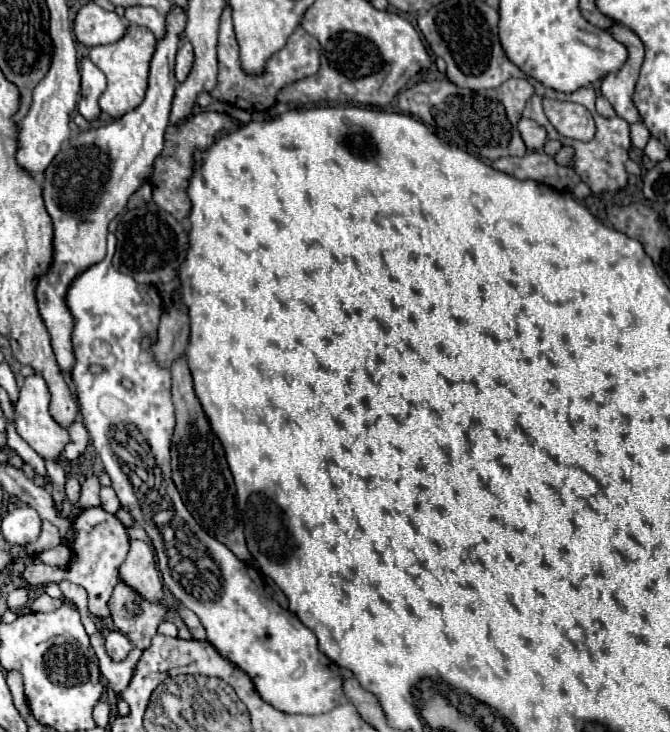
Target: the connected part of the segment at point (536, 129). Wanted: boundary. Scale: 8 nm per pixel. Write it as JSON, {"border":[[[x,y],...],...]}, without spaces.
{"border":[[[520,119],[518,123],[520,135],[528,147],[528,151],[540,151],[546,143],[546,129],[542,125],[538,125],[536,121],[530,119]]]}

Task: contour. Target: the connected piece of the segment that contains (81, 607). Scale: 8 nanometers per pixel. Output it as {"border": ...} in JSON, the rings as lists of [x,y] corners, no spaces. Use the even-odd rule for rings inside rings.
{"border":[[[62,581],[59,584],[59,587],[63,597],[67,597],[77,605],[82,623],[87,634],[91,636],[92,634],[96,633],[97,627],[89,616],[90,612],[88,611],[87,606],[86,590],[74,583],[70,583],[69,581]]]}

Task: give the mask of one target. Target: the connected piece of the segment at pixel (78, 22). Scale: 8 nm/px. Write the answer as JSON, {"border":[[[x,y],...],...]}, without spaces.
{"border":[[[86,3],[74,19],[74,37],[86,47],[106,45],[118,41],[126,31],[126,25],[116,13],[100,9],[96,3]]]}

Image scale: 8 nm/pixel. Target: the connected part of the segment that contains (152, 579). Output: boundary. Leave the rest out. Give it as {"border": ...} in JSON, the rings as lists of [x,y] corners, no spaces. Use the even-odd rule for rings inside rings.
{"border":[[[146,541],[130,543],[128,557],[120,565],[120,581],[150,603],[162,599],[162,579],[156,569],[154,551]]]}

